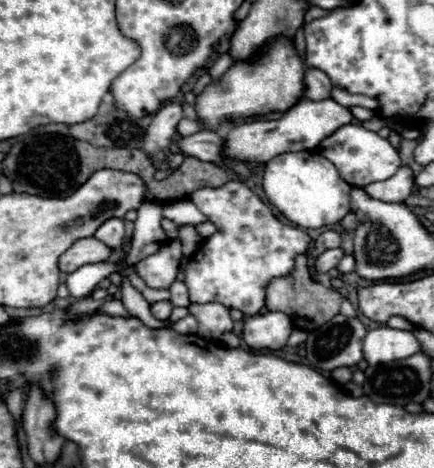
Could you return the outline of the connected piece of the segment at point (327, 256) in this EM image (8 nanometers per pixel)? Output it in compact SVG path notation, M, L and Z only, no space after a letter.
M328 249L322 255L318 255L318 259L314 261L314 271L316 273L326 273L330 269L334 269L338 265L338 261L344 257L344 251L338 249Z

